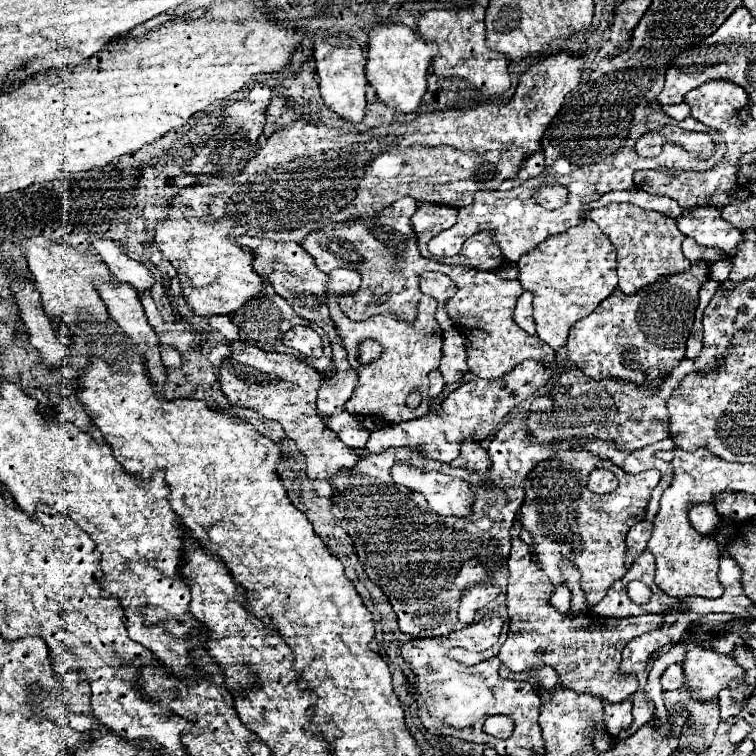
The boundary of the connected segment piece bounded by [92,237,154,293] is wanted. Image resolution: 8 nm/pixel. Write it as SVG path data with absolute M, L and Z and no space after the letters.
M94 237L94 239L92 239L92 245L94 245L96 251L102 255L102 259L104 259L104 263L108 265L110 273L112 273L118 281L132 285L132 287L138 289L140 293L152 289L154 277L150 275L150 271L148 271L144 265L140 265L138 261L130 259L130 257L128 257L124 251L120 251L112 241L102 239L102 237Z

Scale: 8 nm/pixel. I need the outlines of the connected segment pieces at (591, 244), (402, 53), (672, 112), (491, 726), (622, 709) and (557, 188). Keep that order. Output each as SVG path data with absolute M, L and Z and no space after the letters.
M586 219L582 225L562 235L548 237L536 249L520 257L518 279L522 287L534 295L536 335L556 351L566 343L568 329L578 319L592 313L600 301L616 289L616 249L598 225Z
M402 23L376 25L376 29L372 29L370 33L366 75L378 99L386 107L396 109L400 113L416 113L426 95L428 75L434 57L436 57L436 45L424 43L422 37L412 29L408 29L406 25Z
M680 103L680 105L672 105L672 107L664 107L664 113L668 113L670 117L676 117L678 121L682 121L690 115L690 109L688 109L688 105Z
M492 715L484 723L484 731L490 733L492 737L506 739L512 733L512 719L506 715Z
M604 701L604 721L606 721L606 729L608 733L618 739L618 735L626 729L630 729L632 725L632 703L620 701L620 703L608 703Z
M544 185L540 191L534 193L534 199L540 205L550 205L550 209L556 209L566 203L566 191L562 185Z

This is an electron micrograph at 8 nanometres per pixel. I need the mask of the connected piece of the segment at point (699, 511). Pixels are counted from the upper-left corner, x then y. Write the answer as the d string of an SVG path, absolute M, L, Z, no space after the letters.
M694 505L690 509L690 523L698 533L712 535L718 529L718 513L714 505Z

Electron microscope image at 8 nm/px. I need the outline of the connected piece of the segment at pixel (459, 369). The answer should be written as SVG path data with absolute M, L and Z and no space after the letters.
M456 329L446 331L442 351L444 351L444 355L440 361L440 373L444 375L444 381L446 381L444 391L450 391L454 385L458 385L462 373L468 373L464 335Z

